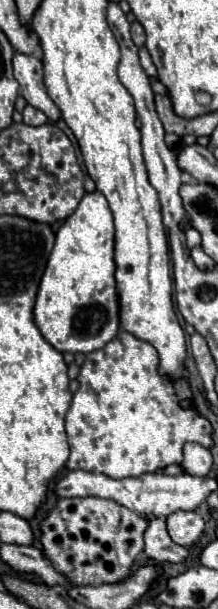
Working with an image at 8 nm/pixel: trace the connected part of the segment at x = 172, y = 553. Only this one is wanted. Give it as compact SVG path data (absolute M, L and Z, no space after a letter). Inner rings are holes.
M149 516L149 530L145 532L145 554L157 562L185 562L189 550L175 544L167 532L163 520Z

